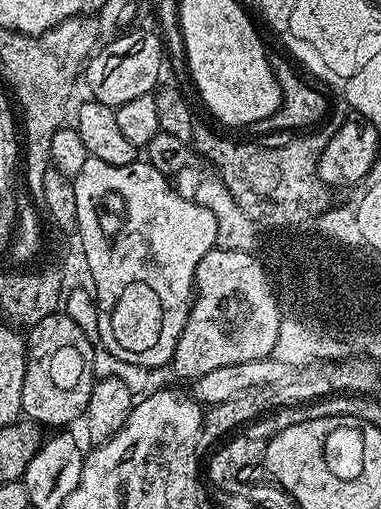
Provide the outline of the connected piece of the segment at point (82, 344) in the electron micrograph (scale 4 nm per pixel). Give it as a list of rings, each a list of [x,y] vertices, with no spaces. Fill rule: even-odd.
[[[64,311],[39,319],[27,333],[25,374],[21,411],[26,418],[42,426],[69,427],[73,420],[84,418],[95,384],[93,370],[94,342],[89,341],[79,323]]]

